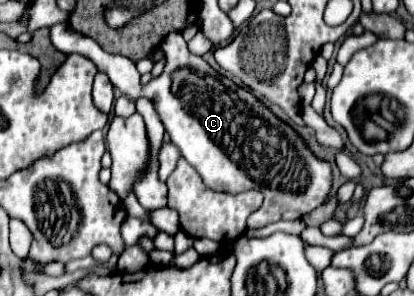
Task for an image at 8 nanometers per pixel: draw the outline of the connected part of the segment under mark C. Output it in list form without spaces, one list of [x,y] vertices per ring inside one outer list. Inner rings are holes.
[[[69,22],[51,26],[51,42],[63,54],[85,54],[99,70],[109,74],[111,84],[117,86],[129,100],[151,100],[171,142],[197,170],[207,188],[229,194],[245,192],[247,188],[261,190],[265,200],[261,208],[247,218],[249,228],[263,228],[265,224],[277,220],[303,218],[321,206],[329,194],[331,166],[319,160],[305,146],[301,136],[273,116],[251,92],[215,72],[201,56],[191,54],[179,32],[165,36],[165,70],[147,84],[141,84],[141,74],[129,58],[107,54],[95,40],[75,32]],[[223,156],[231,162],[223,164]],[[283,156],[289,156],[289,164],[281,164]]]

